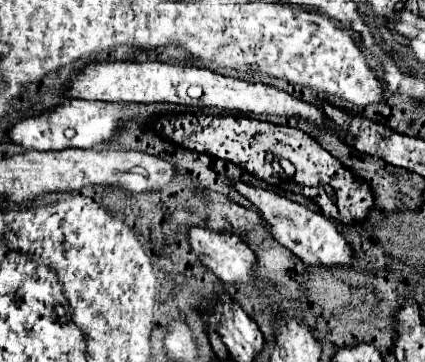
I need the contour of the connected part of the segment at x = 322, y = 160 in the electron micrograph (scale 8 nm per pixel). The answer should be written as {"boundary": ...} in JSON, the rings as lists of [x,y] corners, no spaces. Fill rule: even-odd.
{"boundary":[[[182,113],[182,115],[166,115],[166,117],[160,117],[156,121],[156,129],[160,133],[168,133],[170,139],[186,149],[194,149],[198,153],[206,153],[206,155],[212,155],[212,157],[220,157],[224,161],[230,161],[234,165],[240,165],[240,169],[248,171],[250,175],[266,181],[268,185],[278,185],[278,187],[286,187],[288,191],[292,193],[300,193],[304,195],[306,199],[314,201],[320,211],[334,219],[336,223],[342,223],[342,225],[356,225],[356,223],[362,223],[366,221],[366,217],[370,215],[370,211],[376,209],[376,203],[374,203],[374,193],[370,189],[370,185],[356,177],[348,167],[344,167],[338,159],[334,159],[326,149],[322,149],[320,143],[316,143],[316,139],[312,139],[308,133],[300,131],[300,129],[292,129],[292,127],[284,127],[284,125],[274,125],[274,123],[268,123],[268,121],[256,121],[256,119],[248,119],[248,117],[232,117],[232,115],[224,115],[224,117],[212,117],[212,115],[202,115],[202,113]],[[280,159],[288,159],[292,165],[294,165],[294,175],[286,175],[282,165],[280,165]]]}

